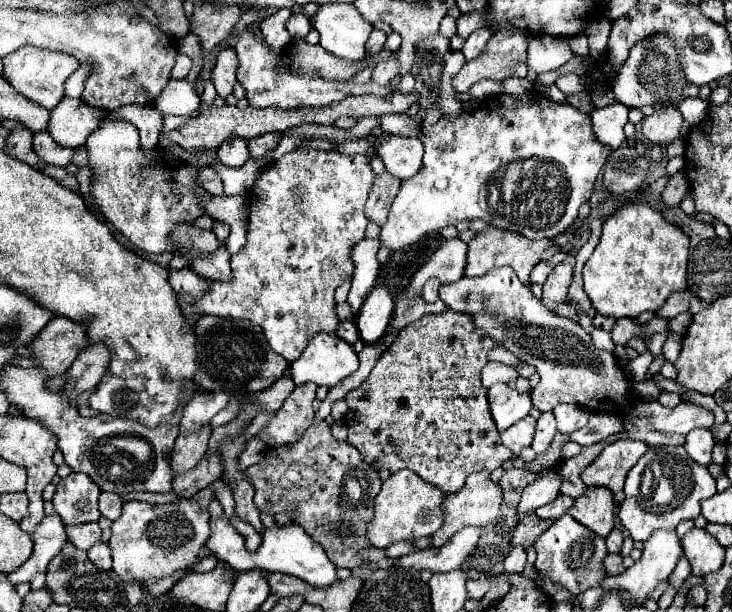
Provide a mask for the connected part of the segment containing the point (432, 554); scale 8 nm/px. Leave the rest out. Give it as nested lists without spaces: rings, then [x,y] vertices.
[[[465,527],[459,533],[455,533],[443,547],[427,547],[421,551],[413,551],[405,557],[397,559],[399,567],[407,569],[429,569],[433,573],[449,573],[461,567],[467,555],[473,553],[477,541],[481,535],[481,527]]]

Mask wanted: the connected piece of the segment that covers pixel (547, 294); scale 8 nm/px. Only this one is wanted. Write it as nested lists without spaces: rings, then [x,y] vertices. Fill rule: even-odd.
[[[569,253],[567,259],[563,263],[559,263],[553,271],[553,275],[547,277],[547,281],[543,283],[543,305],[549,311],[557,311],[559,303],[567,303],[567,289],[571,283],[571,275],[573,275],[573,267],[575,267],[575,255]]]

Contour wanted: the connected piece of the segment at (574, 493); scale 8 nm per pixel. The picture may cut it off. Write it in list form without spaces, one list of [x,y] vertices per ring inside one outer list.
[[[607,441],[583,447],[583,451],[579,455],[575,455],[571,459],[563,459],[559,463],[557,471],[561,475],[561,493],[563,495],[577,499],[587,491],[587,485],[581,481],[581,473],[585,467],[589,467],[599,457],[599,453],[603,451],[605,445],[607,445]]]

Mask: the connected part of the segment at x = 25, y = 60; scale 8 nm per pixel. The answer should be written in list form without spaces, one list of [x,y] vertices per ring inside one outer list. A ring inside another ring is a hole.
[[[21,47],[13,51],[11,55],[3,57],[3,75],[5,79],[29,101],[39,103],[45,109],[53,109],[61,97],[63,97],[63,85],[67,77],[79,67],[79,61],[73,55],[61,53],[61,51],[51,51],[51,49],[39,49],[39,47]]]

